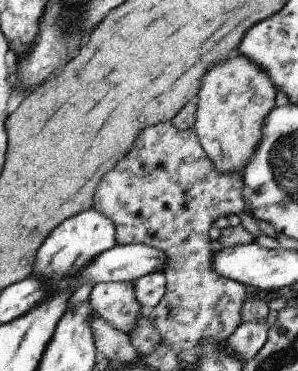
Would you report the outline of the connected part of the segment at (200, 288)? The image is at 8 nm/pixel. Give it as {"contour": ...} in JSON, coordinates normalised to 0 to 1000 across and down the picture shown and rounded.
{"contour":[[[570,329],[490,342],[460,369],[430,418],[396,434],[369,466],[342,477],[315,526],[315,561],[362,585],[386,609],[389,658],[480,658],[550,679],[547,741],[560,774],[547,806],[497,838],[503,868],[523,881],[544,922],[594,957],[607,946],[648,946],[688,911],[745,919],[772,911],[809,876],[809,830],[829,806],[832,774],[738,744],[708,717],[721,679],[711,677],[701,623],[752,582],[839,577],[815,504],[815,466],[738,464],[681,407],[654,348],[604,350]]]}

